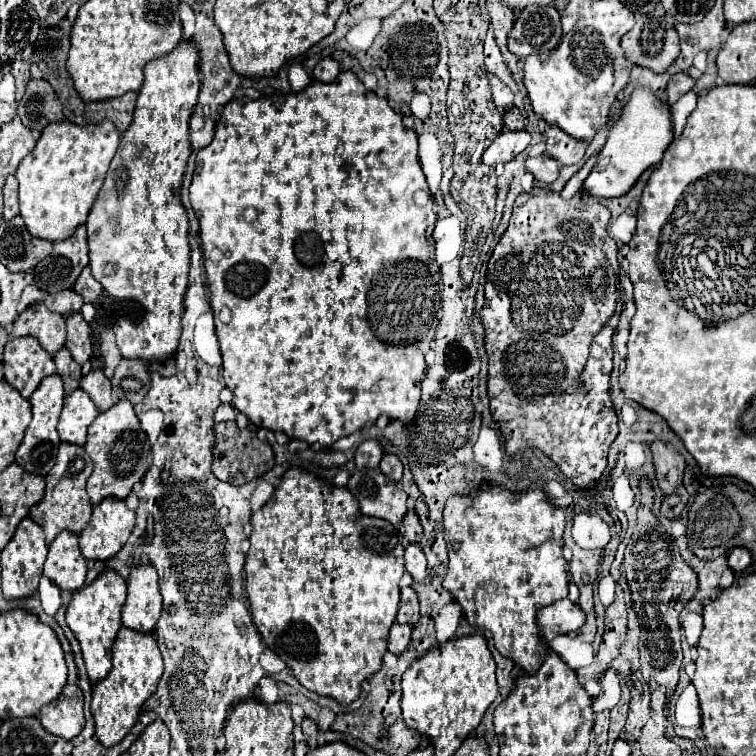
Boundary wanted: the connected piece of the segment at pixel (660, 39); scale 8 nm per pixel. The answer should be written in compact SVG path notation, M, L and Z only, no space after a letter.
M638 16L634 28L622 36L624 56L642 68L664 72L680 54L674 18L664 16Z

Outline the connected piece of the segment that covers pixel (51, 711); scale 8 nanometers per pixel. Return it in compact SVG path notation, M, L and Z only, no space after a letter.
M66 684L62 688L62 694L40 710L40 722L54 736L66 740L78 736L84 728L82 690L74 684Z

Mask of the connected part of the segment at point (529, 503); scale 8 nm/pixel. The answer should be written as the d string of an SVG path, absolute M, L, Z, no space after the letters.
M488 486L486 490L478 490L474 498L452 496L444 508L444 538L448 544L450 562L442 586L452 594L454 602L462 606L468 624L476 630L488 630L498 652L512 660L524 674L534 674L550 654L538 626L538 612L544 606L568 596L568 572L566 560L562 558L564 526L564 510L554 508L546 500L542 488L516 496L500 486Z

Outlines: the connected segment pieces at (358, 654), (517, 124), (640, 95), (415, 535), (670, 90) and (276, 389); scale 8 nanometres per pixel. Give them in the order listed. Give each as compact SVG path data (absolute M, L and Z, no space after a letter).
M290 468L282 476L270 502L262 510L254 512L250 522L252 522L252 534L248 538L250 550L248 550L246 566L244 566L244 570L246 570L246 594L248 594L248 600L252 602L254 624L260 630L266 646L286 662L286 666L292 670L294 678L304 688L308 688L320 696L334 698L344 706L352 704L362 692L362 682L382 668L382 656L386 654L386 648L388 648L388 632L390 632L390 626L396 622L396 612L398 612L398 602L400 602L398 582L404 574L404 544L402 544L400 530L382 518L364 516L358 510L356 498L346 488L324 484L324 482L316 480L312 474L302 472L300 468Z
M510 108L504 116L504 126L510 130L524 130L524 116L518 108Z
M636 88L630 102L624 106L622 118L610 130L608 140L598 154L594 170L584 180L584 190L596 198L612 198L626 194L646 168L660 164L672 138L674 132L668 106L662 108L662 102L648 88Z
M408 512L404 516L404 522L402 522L402 528L404 528L404 536L408 542L418 542L422 540L422 526L418 522L418 516L416 512Z
M674 74L666 86L666 102L668 106L674 106L680 96L684 96L688 90L694 88L694 80L686 74Z
M342 70L334 82L326 84L314 80L308 90L302 92L276 92L258 100L230 100L222 110L214 140L198 152L196 164L198 166L190 184L190 202L200 222L204 268L210 286L210 306L216 316L221 310L222 322L216 318L216 336L224 358L222 372L226 388L234 394L234 408L246 414L258 428L284 432L288 438L320 444L322 448L330 448L338 438L362 430L368 422L374 422L380 416L388 416L390 420L400 422L414 418L420 404L420 384L427 370L424 354L430 348L434 326L438 322L436 300L440 280L438 264L432 260L432 230L436 222L436 214L432 210L434 200L418 162L416 132L406 128L402 116L388 104L386 98L378 98L374 92L366 90L354 72Z

